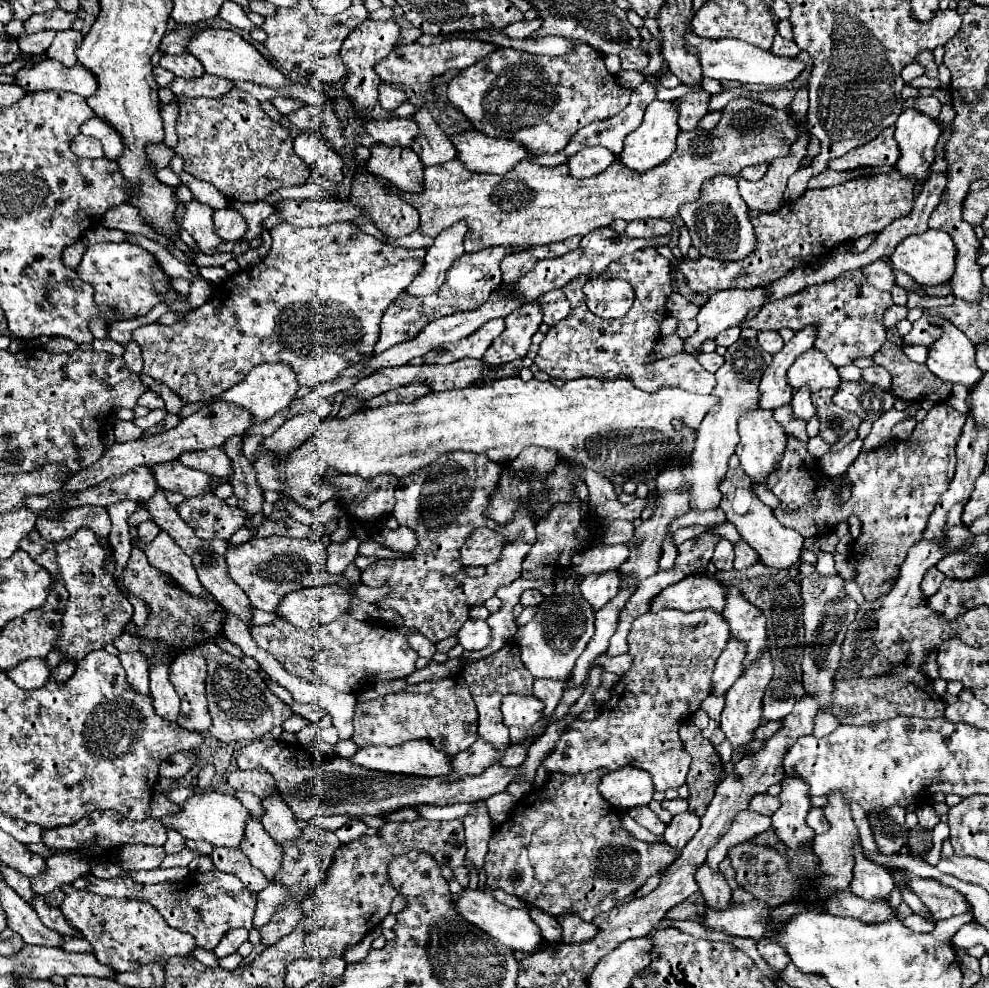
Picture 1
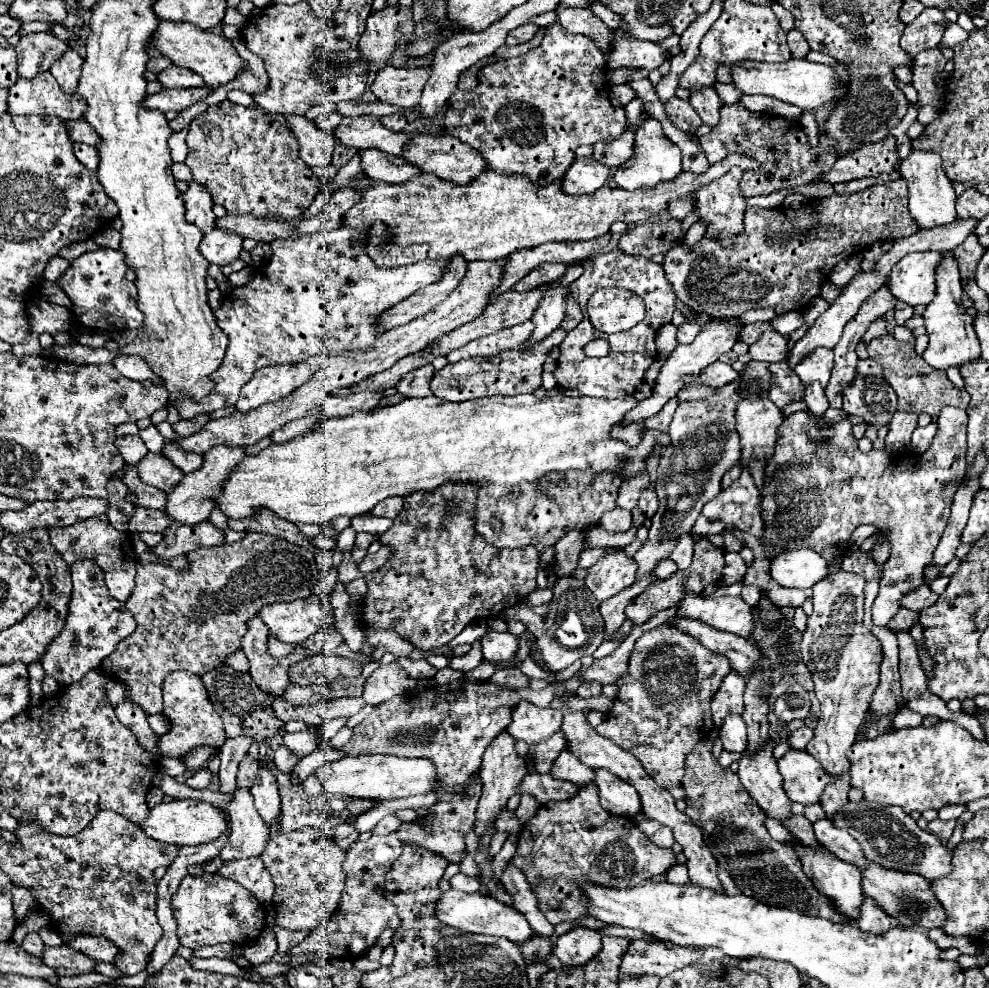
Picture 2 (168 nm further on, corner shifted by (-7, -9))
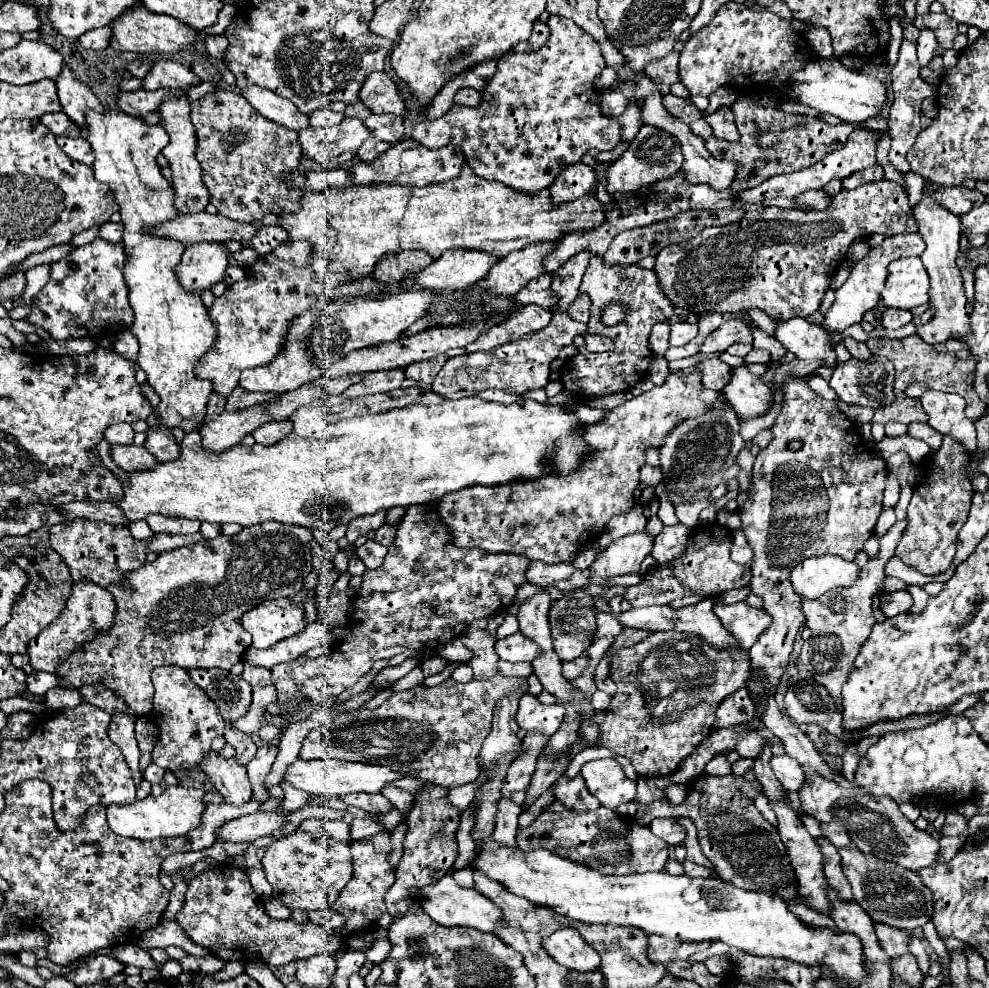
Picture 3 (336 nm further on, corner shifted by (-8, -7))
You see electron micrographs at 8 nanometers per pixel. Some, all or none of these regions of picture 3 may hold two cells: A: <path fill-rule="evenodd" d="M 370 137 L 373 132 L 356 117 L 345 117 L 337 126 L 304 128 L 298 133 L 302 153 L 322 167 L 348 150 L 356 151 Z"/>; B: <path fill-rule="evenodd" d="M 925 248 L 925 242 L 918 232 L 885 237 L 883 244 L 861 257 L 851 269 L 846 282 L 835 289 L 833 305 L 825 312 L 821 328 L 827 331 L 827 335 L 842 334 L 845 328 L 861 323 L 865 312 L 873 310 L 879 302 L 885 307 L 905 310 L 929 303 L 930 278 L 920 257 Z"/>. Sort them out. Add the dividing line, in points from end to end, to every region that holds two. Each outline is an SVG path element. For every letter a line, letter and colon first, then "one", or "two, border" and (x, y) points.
A: one
B: two, border (919, 256), (898, 257), (887, 267), (884, 286), (880, 292), (880, 301)

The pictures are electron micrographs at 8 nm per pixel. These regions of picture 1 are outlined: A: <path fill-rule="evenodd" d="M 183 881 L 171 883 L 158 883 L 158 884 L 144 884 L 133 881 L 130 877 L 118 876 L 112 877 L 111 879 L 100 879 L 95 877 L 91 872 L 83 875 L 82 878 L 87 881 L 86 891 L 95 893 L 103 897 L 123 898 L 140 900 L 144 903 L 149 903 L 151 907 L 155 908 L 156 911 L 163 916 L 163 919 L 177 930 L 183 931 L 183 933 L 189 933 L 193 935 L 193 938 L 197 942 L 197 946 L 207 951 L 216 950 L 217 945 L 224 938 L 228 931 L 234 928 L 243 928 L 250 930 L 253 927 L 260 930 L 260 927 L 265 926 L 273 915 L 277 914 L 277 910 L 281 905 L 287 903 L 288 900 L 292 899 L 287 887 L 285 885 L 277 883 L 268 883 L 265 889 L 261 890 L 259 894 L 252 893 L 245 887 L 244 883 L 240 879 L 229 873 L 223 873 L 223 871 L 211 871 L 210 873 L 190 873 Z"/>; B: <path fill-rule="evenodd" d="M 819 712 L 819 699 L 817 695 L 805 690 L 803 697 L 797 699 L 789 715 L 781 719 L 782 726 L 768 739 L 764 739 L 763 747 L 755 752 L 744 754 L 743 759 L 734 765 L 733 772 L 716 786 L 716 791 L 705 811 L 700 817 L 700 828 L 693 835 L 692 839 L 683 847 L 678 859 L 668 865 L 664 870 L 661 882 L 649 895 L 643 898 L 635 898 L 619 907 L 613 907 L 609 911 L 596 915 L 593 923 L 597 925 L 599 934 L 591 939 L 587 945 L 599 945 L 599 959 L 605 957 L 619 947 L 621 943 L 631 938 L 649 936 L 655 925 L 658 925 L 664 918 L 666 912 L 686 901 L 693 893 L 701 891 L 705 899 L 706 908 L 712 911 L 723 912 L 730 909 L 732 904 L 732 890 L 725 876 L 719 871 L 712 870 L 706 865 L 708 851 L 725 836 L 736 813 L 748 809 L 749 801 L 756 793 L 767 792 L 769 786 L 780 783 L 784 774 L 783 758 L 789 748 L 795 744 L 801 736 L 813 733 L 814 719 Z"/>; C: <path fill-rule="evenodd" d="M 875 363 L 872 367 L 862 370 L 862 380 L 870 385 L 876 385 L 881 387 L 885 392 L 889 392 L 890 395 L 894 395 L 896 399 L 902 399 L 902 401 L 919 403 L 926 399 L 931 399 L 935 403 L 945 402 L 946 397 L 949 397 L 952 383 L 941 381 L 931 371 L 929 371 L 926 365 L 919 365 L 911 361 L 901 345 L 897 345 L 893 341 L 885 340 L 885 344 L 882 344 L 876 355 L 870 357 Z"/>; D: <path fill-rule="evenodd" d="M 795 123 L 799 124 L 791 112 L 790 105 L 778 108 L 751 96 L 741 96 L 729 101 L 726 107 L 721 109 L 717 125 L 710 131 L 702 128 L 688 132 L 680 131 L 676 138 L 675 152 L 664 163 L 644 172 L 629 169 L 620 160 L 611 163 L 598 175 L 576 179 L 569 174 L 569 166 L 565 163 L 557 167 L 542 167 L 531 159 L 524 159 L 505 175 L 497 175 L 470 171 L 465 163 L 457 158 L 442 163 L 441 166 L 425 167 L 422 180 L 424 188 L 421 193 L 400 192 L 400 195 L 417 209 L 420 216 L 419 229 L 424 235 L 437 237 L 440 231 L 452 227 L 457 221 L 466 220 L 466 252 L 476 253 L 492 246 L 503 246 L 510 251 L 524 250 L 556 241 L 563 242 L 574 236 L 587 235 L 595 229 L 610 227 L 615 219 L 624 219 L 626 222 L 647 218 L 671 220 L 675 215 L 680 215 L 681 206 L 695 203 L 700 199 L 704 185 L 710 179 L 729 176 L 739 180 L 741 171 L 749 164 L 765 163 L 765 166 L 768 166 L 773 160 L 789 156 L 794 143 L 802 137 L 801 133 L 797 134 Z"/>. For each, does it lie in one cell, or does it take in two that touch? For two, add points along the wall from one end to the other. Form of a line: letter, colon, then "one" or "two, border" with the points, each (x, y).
A: two, border (257, 894), (253, 913), (254, 926)
B: two, border (705, 864), (694, 875), (699, 890)
C: two, border (875, 364), (879, 364), (890, 374), (893, 394)
D: one

